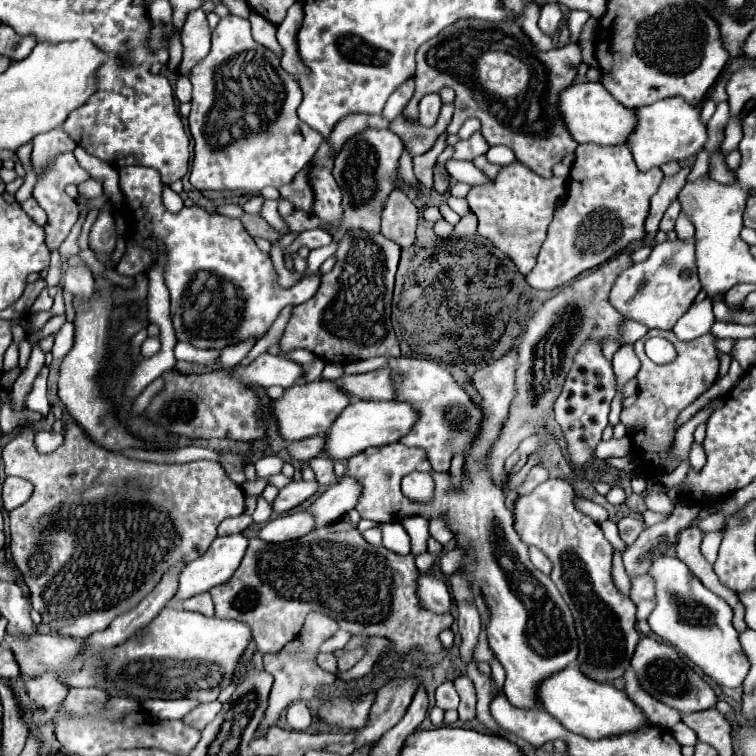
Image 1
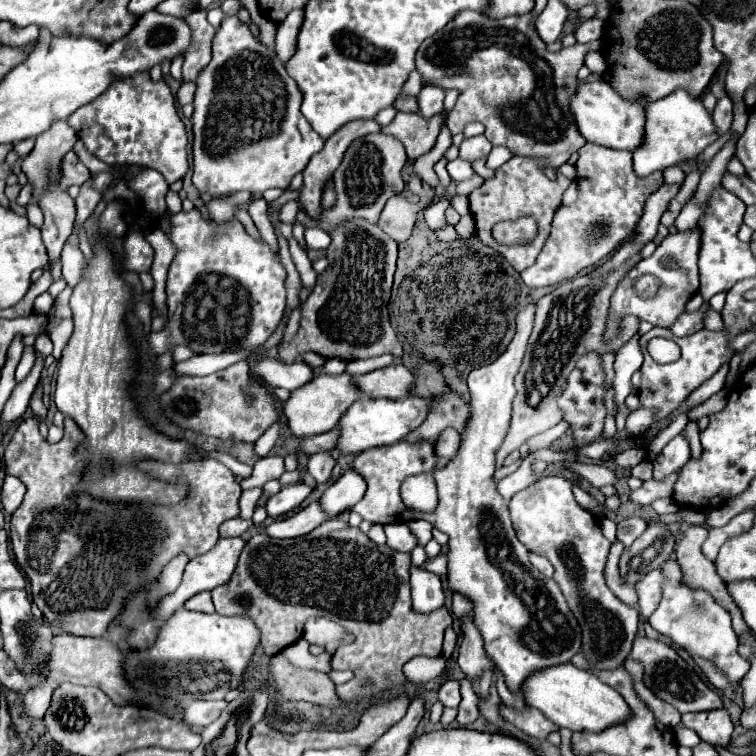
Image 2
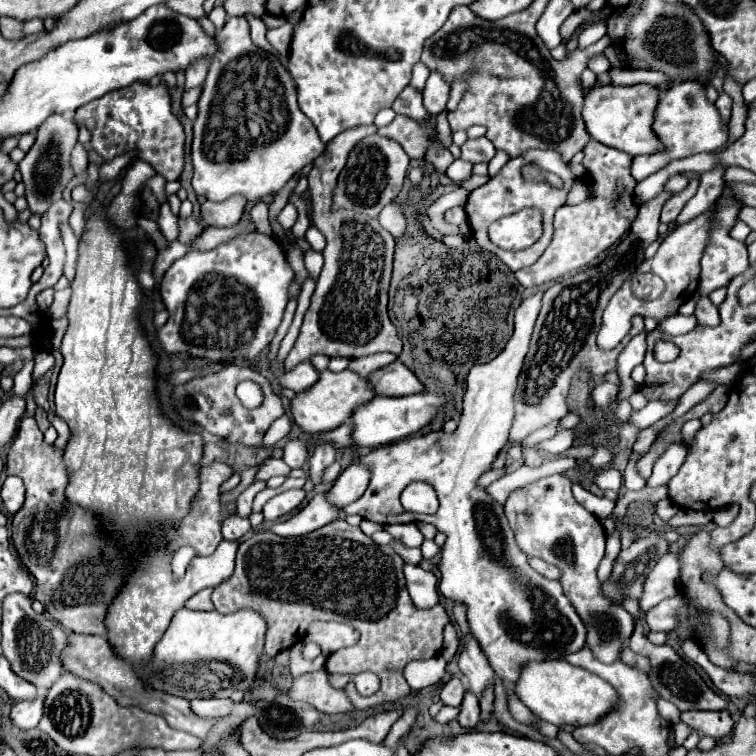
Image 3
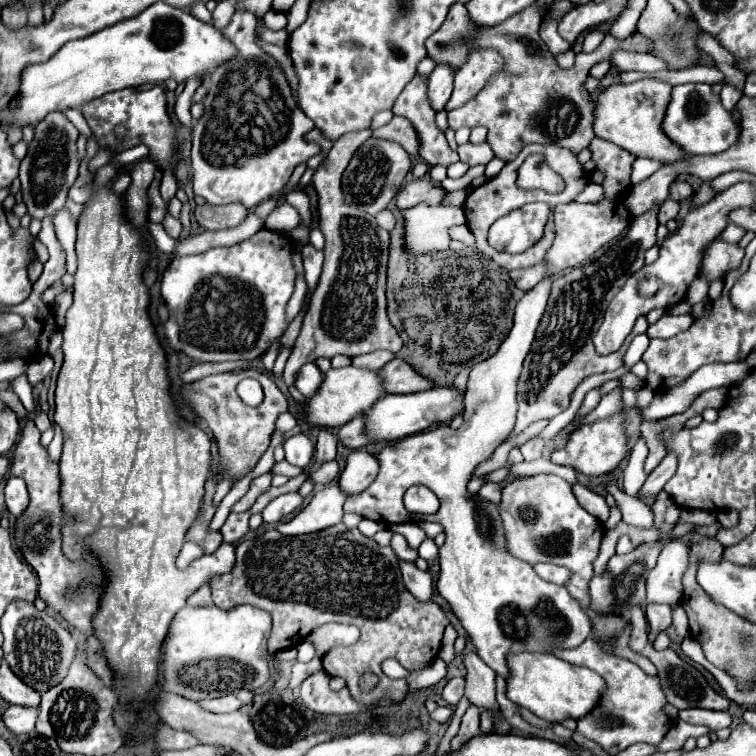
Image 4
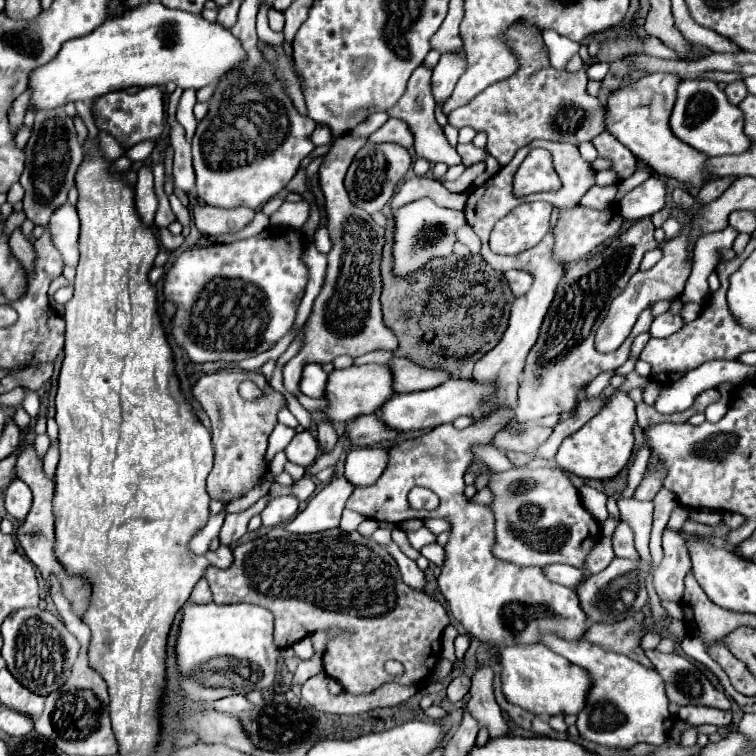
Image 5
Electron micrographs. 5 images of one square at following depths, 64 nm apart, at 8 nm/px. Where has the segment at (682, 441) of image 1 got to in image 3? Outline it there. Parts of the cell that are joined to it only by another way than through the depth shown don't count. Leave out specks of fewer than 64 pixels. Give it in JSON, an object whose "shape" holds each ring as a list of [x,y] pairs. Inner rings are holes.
{"shape":[[[680,442],[670,444],[668,450],[656,460],[654,470],[652,470],[652,476],[648,478],[646,484],[648,484],[650,488],[668,484],[668,480],[678,472],[678,468],[680,468],[680,464],[684,462],[684,458],[686,458],[686,448],[684,448]]]}

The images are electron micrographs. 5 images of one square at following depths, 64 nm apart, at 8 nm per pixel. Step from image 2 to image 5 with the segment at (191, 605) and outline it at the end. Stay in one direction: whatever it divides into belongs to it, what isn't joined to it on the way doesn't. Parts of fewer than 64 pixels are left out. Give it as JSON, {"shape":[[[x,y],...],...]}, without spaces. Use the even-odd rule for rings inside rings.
{"shape":[[[204,578],[194,586],[194,592],[192,592],[190,600],[192,600],[192,602],[196,602],[196,604],[212,602],[212,592],[210,592],[210,586],[208,586],[208,582],[206,582]]]}

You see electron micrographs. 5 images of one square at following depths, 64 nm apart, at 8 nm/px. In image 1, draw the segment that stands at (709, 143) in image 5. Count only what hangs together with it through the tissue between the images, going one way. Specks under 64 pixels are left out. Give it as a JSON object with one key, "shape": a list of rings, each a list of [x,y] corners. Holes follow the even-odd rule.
{"shape":[[[680,96],[664,98],[650,106],[636,108],[636,114],[638,114],[638,124],[632,136],[628,138],[628,144],[634,162],[642,172],[658,168],[666,162],[682,162],[690,156],[696,156],[708,140],[706,124],[700,118],[700,106],[692,106]]]}

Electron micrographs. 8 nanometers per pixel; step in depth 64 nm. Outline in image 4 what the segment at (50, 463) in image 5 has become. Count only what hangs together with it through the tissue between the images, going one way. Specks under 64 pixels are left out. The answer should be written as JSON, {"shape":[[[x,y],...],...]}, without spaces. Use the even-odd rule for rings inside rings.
{"shape":[[[56,426],[54,432],[56,432],[54,440],[48,446],[48,458],[50,458],[50,462],[58,462],[60,460],[60,452],[62,452],[62,430],[60,430],[60,426]]]}

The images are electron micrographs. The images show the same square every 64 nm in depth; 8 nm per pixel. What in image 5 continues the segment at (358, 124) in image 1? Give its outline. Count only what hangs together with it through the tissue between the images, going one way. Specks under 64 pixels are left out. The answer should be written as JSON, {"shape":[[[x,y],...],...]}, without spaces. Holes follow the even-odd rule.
{"shape":[[[342,136],[334,142],[320,166],[320,186],[326,196],[328,232],[332,238],[332,250],[328,254],[326,282],[320,296],[314,302],[312,314],[306,322],[306,338],[302,350],[284,366],[284,388],[288,394],[298,396],[300,378],[304,366],[312,362],[332,362],[334,358],[348,354],[358,358],[372,350],[394,350],[398,340],[390,328],[382,322],[380,310],[380,254],[384,246],[384,228],[380,228],[372,216],[356,208],[344,188],[346,170],[354,154],[366,144],[366,138]]]}

